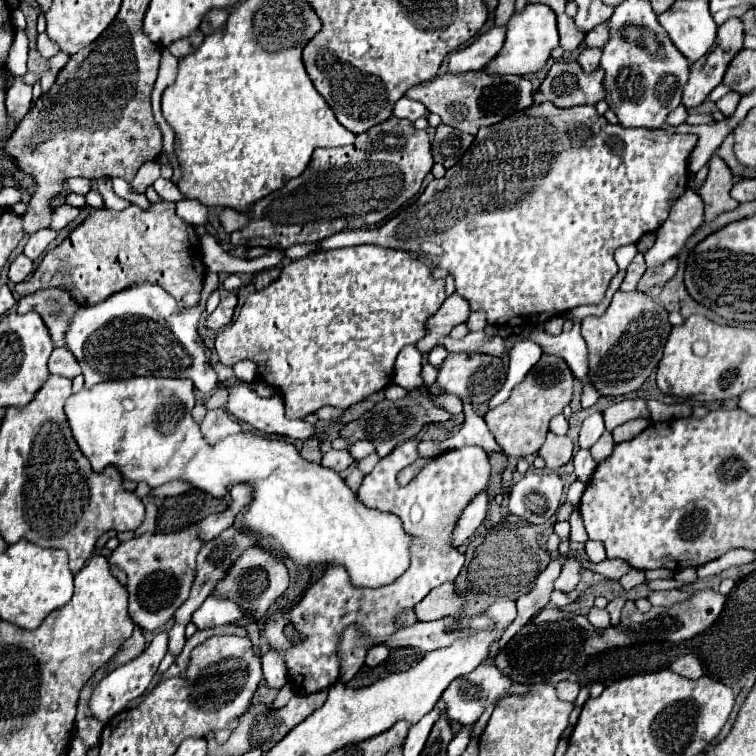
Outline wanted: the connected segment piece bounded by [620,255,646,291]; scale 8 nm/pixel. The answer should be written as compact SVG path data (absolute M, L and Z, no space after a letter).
M636 255L634 261L630 263L630 267L626 269L626 279L622 281L620 289L624 289L624 291L636 291L636 285L638 285L638 281L642 279L644 271L646 271L644 255Z

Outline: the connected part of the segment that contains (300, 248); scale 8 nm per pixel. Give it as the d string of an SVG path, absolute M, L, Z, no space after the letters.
M304 243L292 245L287 249L285 249L284 251L286 257L290 258L291 260L298 260L316 250L317 243Z

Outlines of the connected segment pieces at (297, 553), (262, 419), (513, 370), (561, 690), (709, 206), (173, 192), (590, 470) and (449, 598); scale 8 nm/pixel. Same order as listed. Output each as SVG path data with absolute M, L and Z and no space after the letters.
M164 377L102 381L92 389L82 389L80 393L70 395L64 405L70 431L82 455L90 461L92 471L104 471L114 465L124 481L146 483L150 487L160 487L168 481L180 479L216 499L230 495L236 485L248 485L252 489L252 501L246 505L242 529L252 535L260 535L262 539L272 539L278 553L294 561L298 573L312 571L316 567L344 567L354 587L376 589L394 583L410 567L414 537L404 531L400 517L360 503L338 471L302 459L300 451L292 443L258 437L250 431L240 431L210 445L196 421L192 427L192 409L192 383L188 379Z
M244 383L230 387L230 397L224 409L232 413L238 421L250 423L262 433L276 433L302 441L314 435L310 423L302 419L286 419L282 397L258 397L256 391L252 391Z
M520 339L520 341L512 347L506 383L504 383L502 389L488 401L488 411L490 411L490 409L496 409L498 405L502 405L502 403L510 397L514 385L518 385L518 383L524 379L526 371L530 371L530 367L534 367L534 363L538 363L540 355L542 355L540 345L536 345L536 343L530 341L530 339Z
M562 681L556 687L558 687L558 697L562 697L564 701L570 701L570 703L574 703L580 693L580 683L576 683L576 681Z
M714 153L708 161L708 179L698 191L698 195L704 201L706 223L712 223L720 213L738 207L739 203L730 197L730 189L732 189L732 171L718 157L718 153Z
M160 177L160 179L156 179L156 181L154 181L154 185L152 185L152 187L154 187L154 189L156 189L156 193L158 193L162 199L166 199L166 201L180 201L180 199L184 199L184 197L180 195L178 187L176 187L170 179Z
M580 449L574 453L574 469L576 469L576 477L582 481L582 483L588 483L596 471L596 463L594 459L590 457L590 451L586 449Z
M442 583L440 587L432 589L420 603L416 603L414 611L418 621L432 621L460 611L462 605L464 599L454 595L454 583Z

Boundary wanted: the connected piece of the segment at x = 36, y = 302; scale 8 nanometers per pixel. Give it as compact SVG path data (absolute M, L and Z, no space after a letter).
M40 289L36 293L20 297L16 303L18 313L36 311L42 315L46 327L50 329L52 341L56 345L64 345L62 339L64 339L70 315L74 315L78 307L80 305L74 303L74 299L70 299L62 289Z

